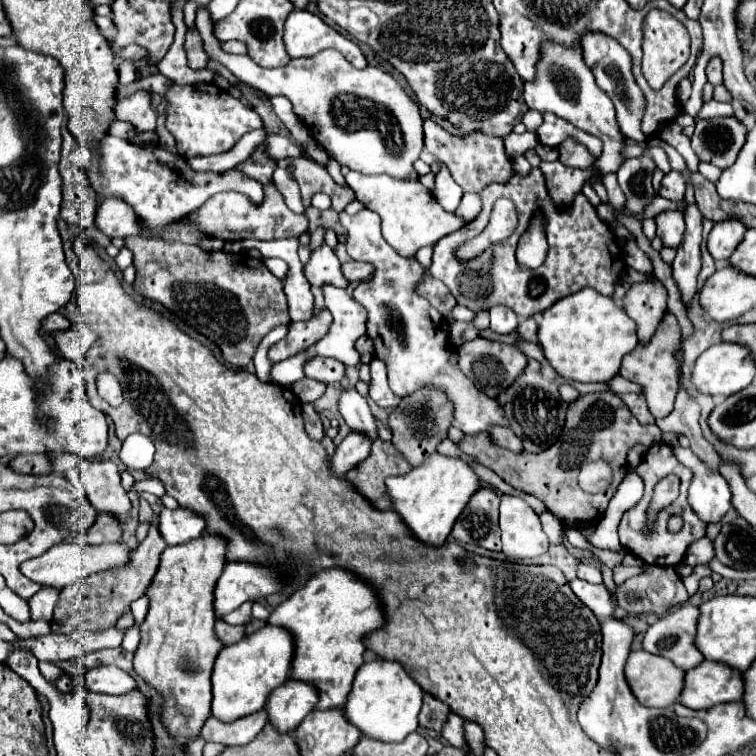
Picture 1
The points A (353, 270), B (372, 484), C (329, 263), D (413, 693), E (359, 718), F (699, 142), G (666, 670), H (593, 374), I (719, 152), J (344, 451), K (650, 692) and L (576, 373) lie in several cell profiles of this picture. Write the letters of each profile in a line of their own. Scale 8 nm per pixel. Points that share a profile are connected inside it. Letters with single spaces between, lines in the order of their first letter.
A
B
C
D E
F I
G K
H L
J

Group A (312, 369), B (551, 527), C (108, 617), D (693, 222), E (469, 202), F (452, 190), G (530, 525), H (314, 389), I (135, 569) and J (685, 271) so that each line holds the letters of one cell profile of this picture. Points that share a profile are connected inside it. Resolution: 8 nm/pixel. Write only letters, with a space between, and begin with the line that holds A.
A
B
C I
D J
E
F
G
H

